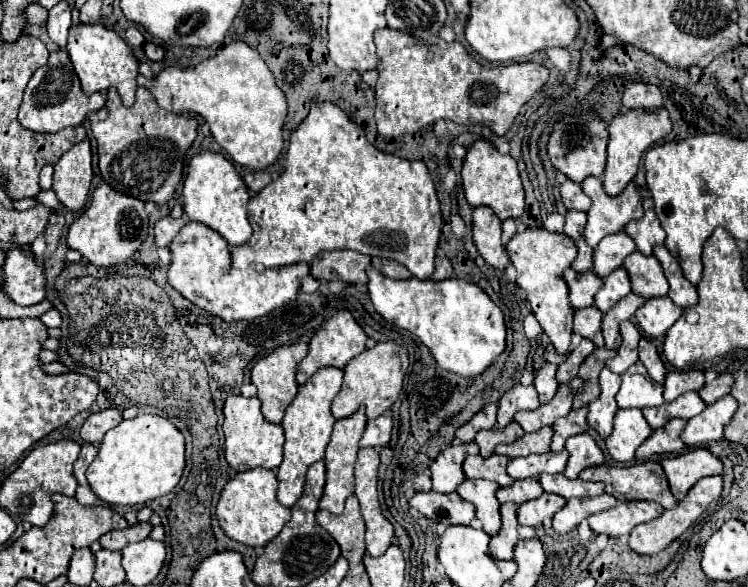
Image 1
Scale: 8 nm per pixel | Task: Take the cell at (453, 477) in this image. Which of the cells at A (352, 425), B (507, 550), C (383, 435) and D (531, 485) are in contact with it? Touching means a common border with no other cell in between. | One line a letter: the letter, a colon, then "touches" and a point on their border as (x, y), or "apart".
A: apart
B: apart
C: apart
D: apart

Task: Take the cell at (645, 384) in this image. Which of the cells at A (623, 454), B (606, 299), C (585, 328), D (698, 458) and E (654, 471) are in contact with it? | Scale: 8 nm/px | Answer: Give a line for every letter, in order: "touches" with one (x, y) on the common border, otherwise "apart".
A: touches (630, 407)
B: apart
C: apart
D: apart
E: apart

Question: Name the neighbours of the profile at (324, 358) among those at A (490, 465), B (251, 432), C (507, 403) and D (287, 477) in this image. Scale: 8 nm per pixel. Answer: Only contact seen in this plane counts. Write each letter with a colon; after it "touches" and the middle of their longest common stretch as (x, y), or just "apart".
A: apart
B: apart
C: apart
D: touches (318, 370)

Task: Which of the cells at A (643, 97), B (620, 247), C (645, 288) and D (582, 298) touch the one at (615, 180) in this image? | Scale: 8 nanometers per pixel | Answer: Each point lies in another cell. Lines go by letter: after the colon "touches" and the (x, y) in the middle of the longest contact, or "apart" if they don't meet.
A: touches (644, 108)
B: apart
C: apart
D: apart

